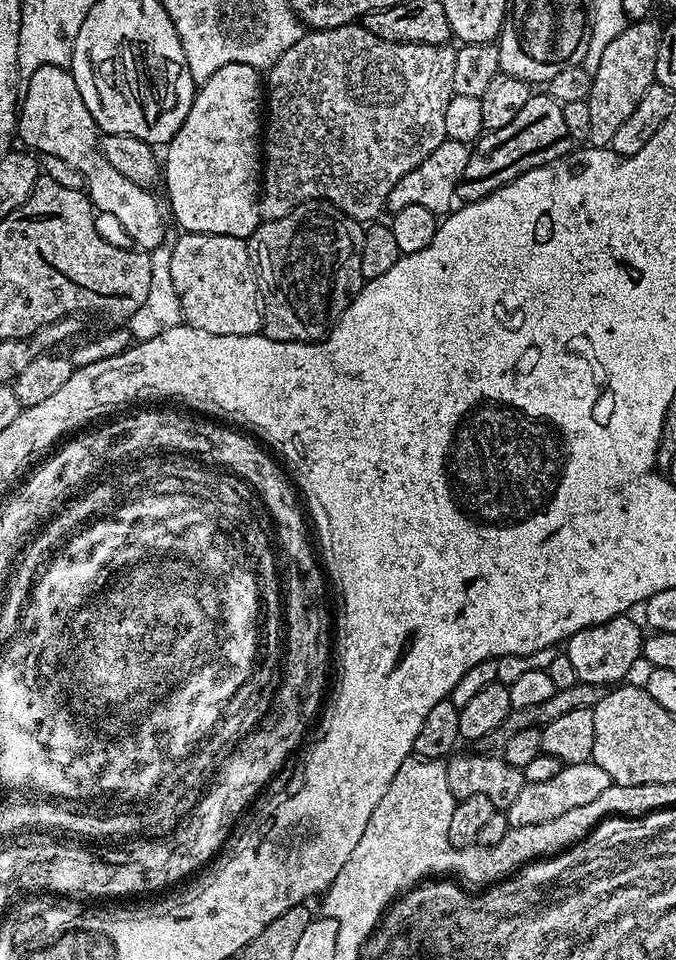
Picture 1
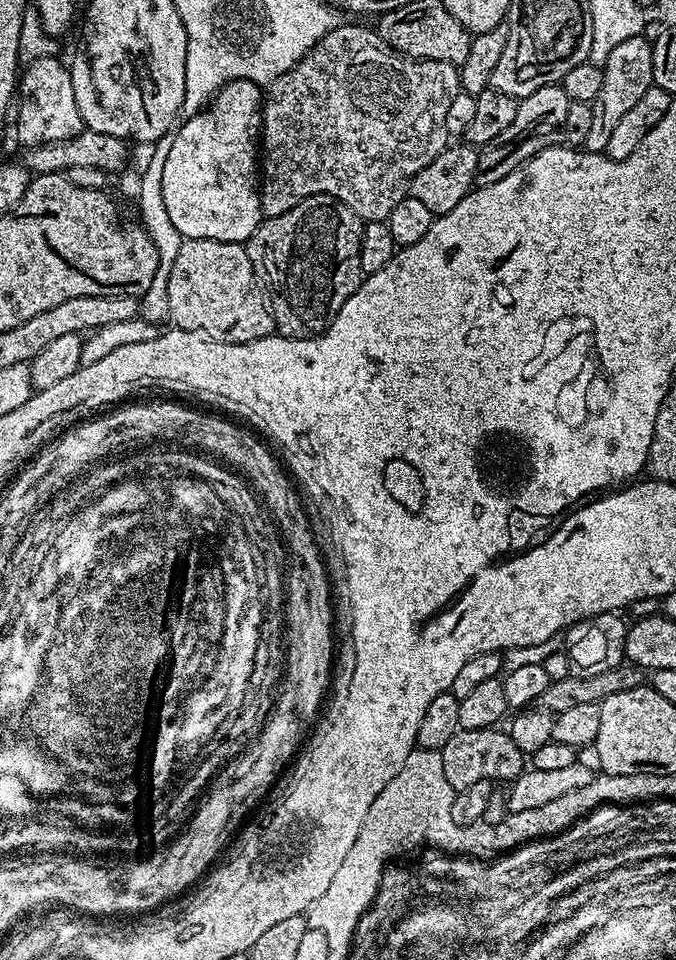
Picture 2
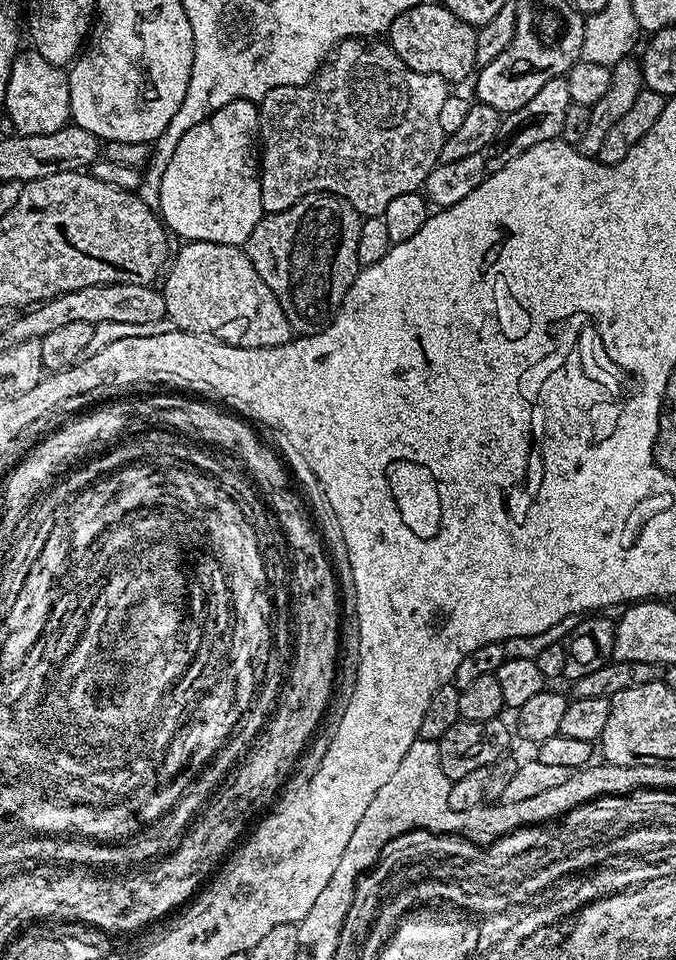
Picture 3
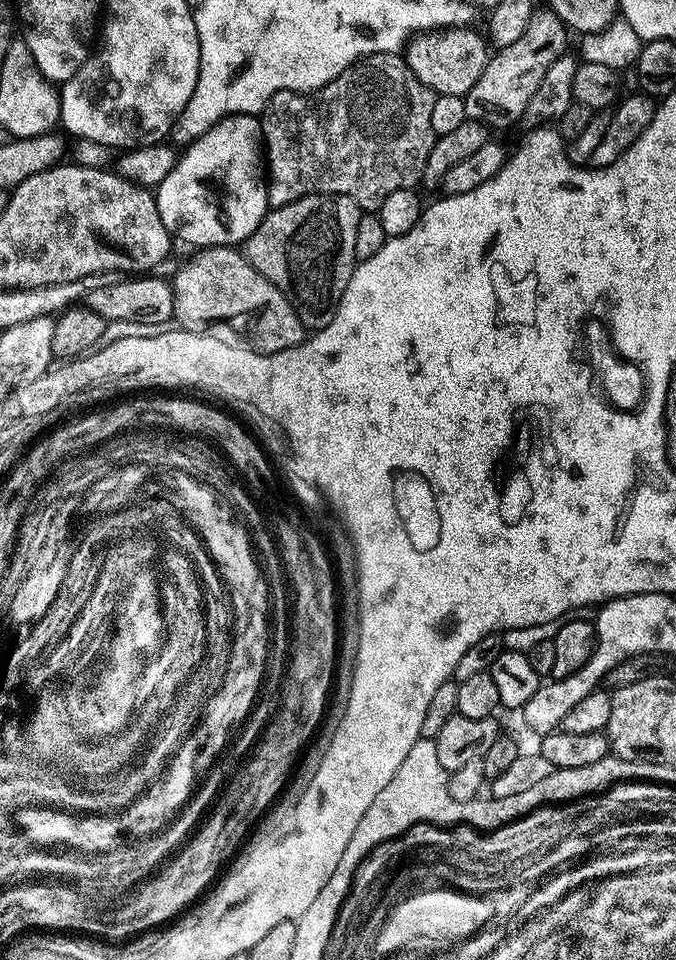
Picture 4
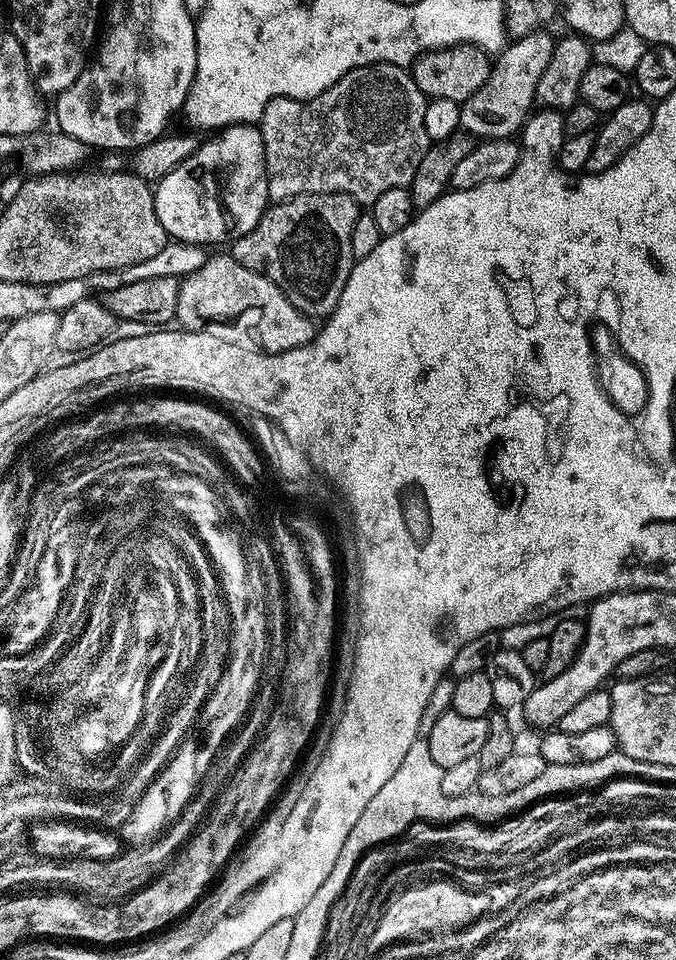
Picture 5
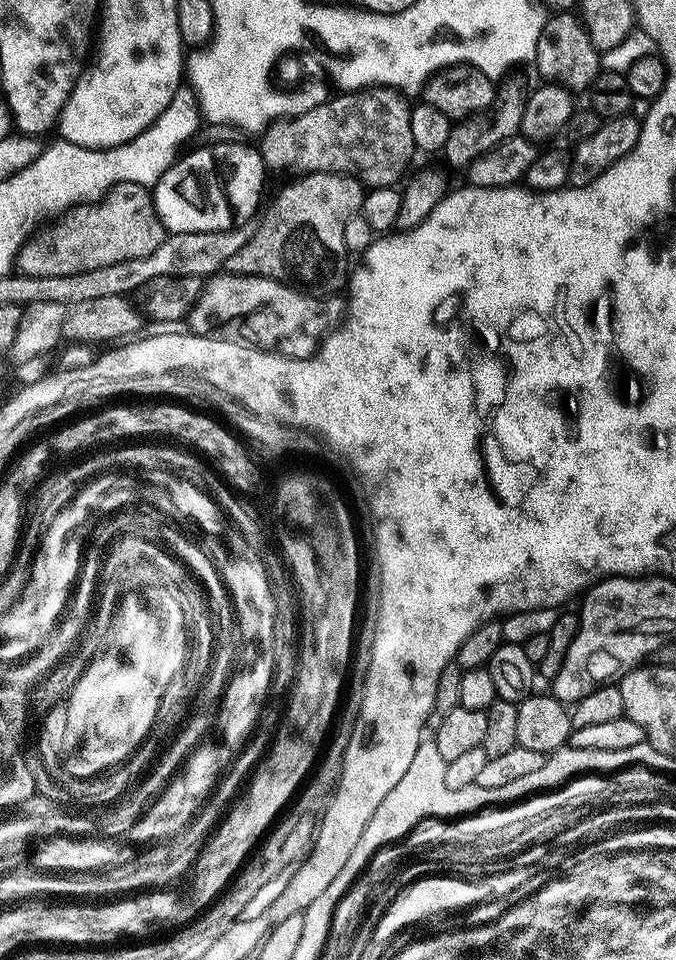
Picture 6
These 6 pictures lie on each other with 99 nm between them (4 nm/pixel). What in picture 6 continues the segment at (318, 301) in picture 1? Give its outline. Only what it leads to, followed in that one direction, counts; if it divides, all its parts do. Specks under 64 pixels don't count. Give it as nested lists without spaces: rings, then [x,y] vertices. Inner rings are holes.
[[[309,172],[288,184],[259,217],[260,225],[251,229],[248,240],[230,258],[227,271],[246,276],[265,276],[301,290],[336,294],[349,283],[350,253],[346,244],[346,222],[363,209],[365,185],[355,176],[342,172]]]

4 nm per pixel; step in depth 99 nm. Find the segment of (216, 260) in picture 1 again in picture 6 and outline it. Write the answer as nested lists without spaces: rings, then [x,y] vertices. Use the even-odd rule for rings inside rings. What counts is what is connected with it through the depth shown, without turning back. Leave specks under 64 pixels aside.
[[[225,271],[211,277],[201,287],[196,305],[186,317],[186,324],[198,336],[238,340],[278,352],[282,356],[306,358],[320,347],[324,337],[333,331],[334,325],[345,315],[345,301],[338,299],[336,296],[321,298],[265,276],[246,276]]]

